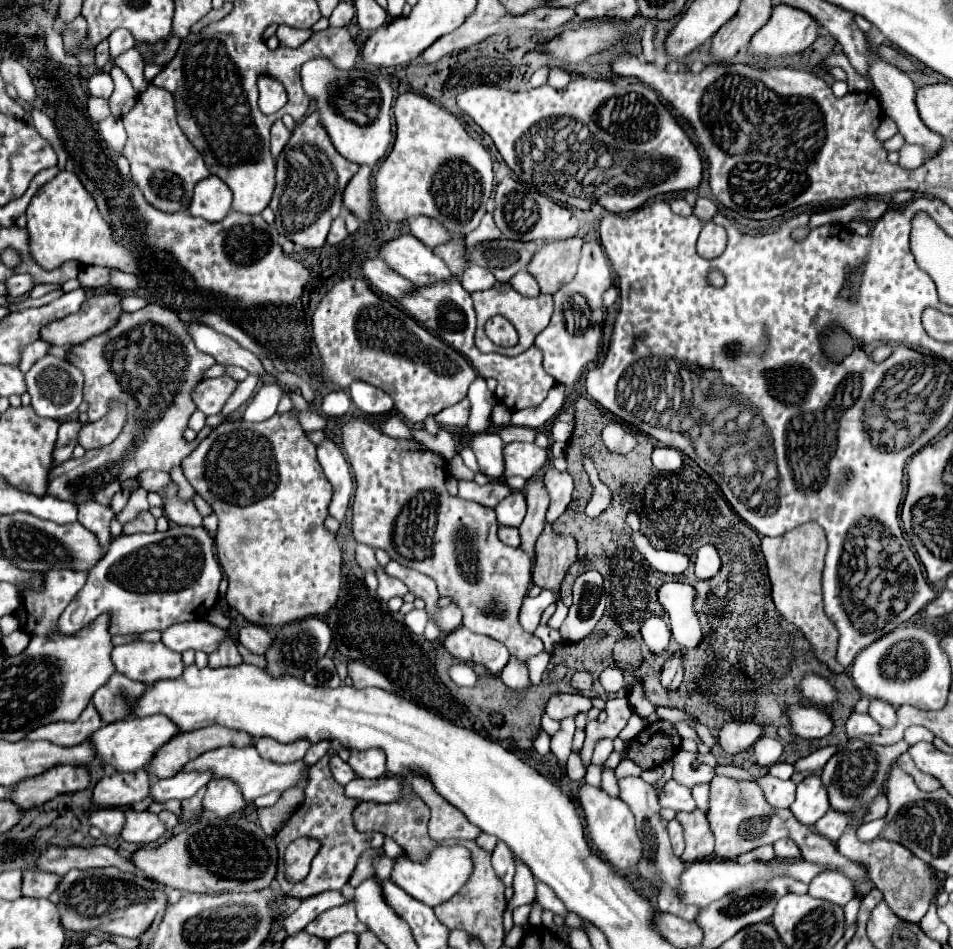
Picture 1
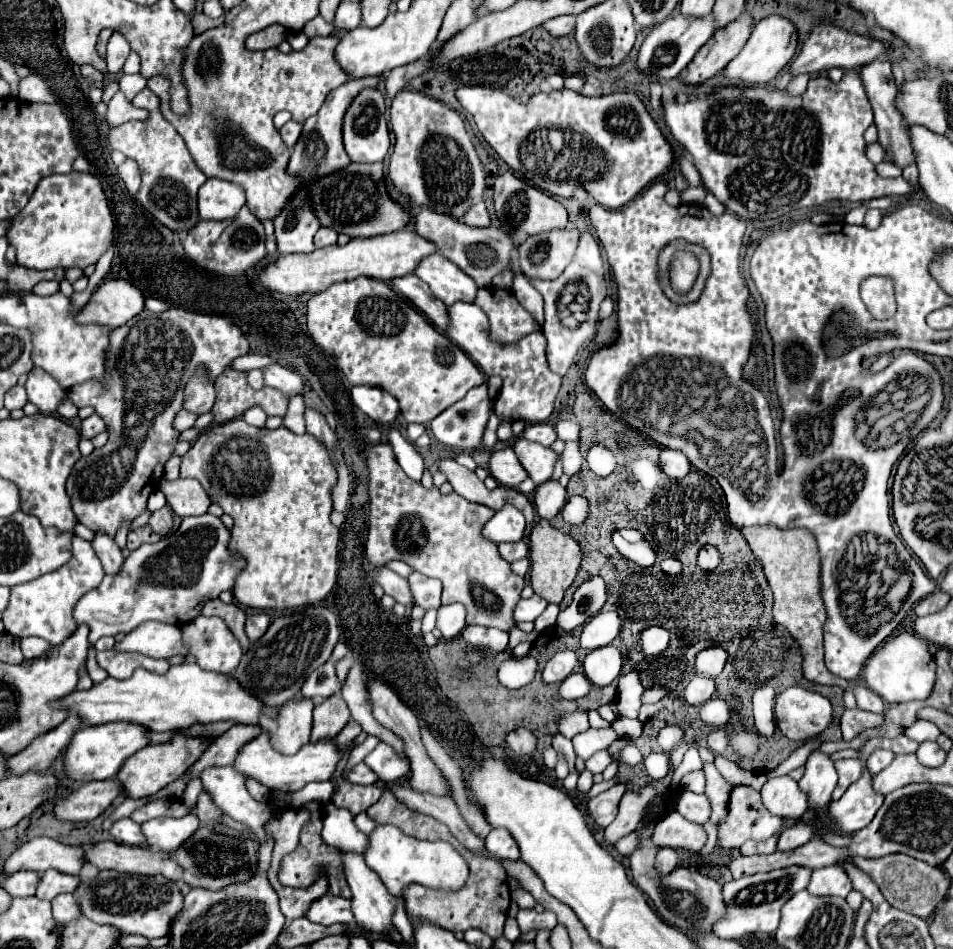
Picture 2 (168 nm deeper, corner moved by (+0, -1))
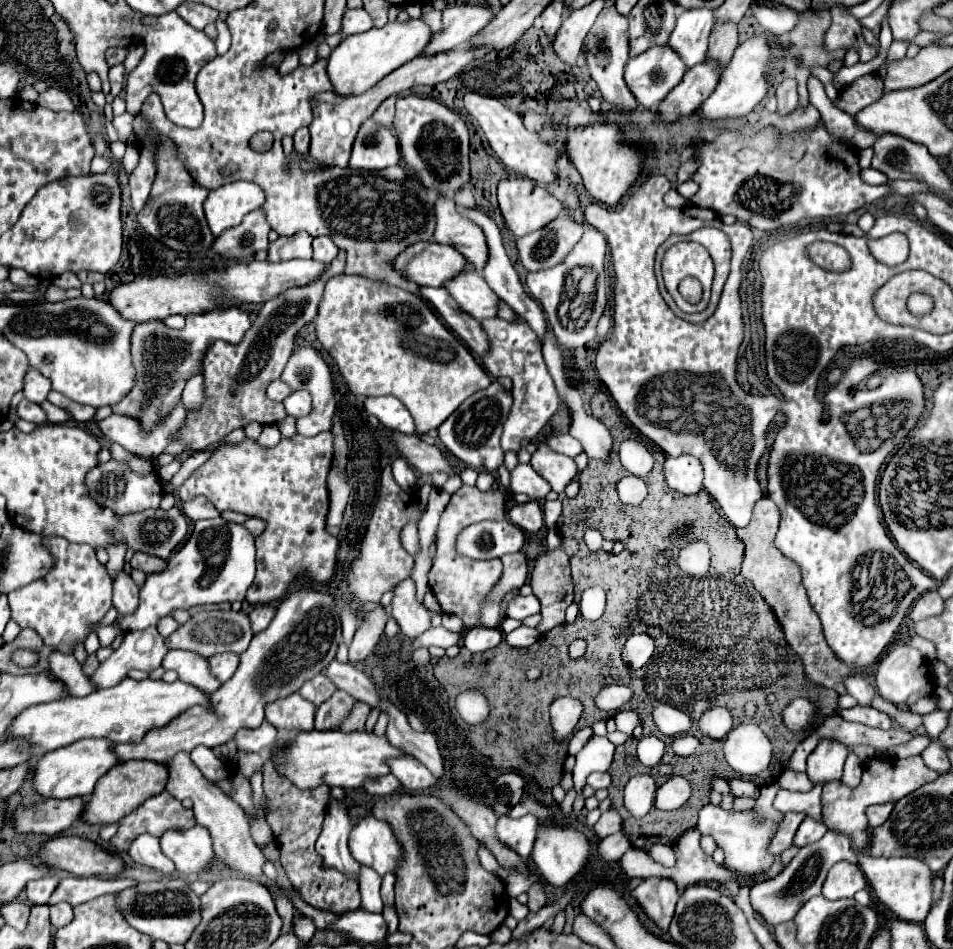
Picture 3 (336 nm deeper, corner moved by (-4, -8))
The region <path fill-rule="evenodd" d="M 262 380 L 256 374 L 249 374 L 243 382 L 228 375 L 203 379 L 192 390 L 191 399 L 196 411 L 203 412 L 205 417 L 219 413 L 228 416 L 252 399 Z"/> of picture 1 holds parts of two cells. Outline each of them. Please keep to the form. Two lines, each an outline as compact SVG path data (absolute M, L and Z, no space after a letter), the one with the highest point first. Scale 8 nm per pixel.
M249 374L243 382L239 382L237 390L235 390L231 398L227 400L227 404L223 406L224 408L220 413L224 416L228 416L233 413L233 411L239 409L242 405L248 403L250 399L252 399L255 390L258 388L262 380L263 379L256 374Z
M228 375L203 379L191 394L196 411L203 412L205 417L219 414L227 404L227 400L237 390L237 386L239 381Z

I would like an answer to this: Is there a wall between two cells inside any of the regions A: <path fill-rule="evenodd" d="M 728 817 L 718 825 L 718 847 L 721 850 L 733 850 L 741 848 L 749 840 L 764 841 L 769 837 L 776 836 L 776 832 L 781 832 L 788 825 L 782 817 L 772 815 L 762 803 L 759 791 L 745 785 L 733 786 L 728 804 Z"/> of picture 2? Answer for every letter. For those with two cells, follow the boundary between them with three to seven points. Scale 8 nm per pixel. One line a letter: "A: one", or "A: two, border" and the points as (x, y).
A: one

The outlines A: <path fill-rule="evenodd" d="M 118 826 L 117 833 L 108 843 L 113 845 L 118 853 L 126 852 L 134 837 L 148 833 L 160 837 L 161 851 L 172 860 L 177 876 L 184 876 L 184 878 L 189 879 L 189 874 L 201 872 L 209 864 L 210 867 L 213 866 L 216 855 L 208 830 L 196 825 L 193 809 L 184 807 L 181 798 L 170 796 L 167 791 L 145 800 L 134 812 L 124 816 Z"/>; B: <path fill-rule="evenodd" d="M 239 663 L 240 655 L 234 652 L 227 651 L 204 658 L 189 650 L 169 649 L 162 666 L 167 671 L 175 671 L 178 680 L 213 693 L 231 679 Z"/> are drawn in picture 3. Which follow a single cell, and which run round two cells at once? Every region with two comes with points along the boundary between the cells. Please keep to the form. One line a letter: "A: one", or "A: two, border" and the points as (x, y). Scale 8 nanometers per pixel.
A: two, border (195, 825), (193, 824), (185, 828), (170, 828), (159, 836)
B: two, border (205, 658), (210, 673), (221, 684)

